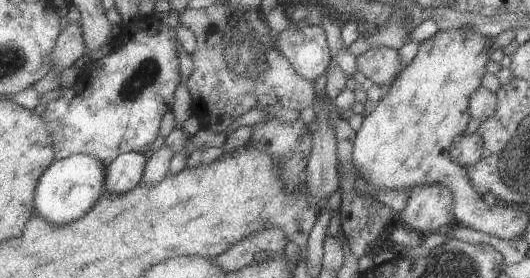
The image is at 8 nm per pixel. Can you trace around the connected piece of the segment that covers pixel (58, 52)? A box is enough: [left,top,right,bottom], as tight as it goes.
[49,22,87,72]

